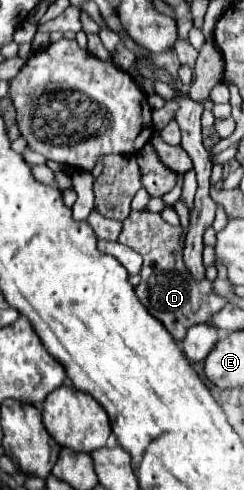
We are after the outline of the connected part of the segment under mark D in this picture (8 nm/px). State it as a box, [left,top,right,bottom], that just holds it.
[119,210,227,342]

